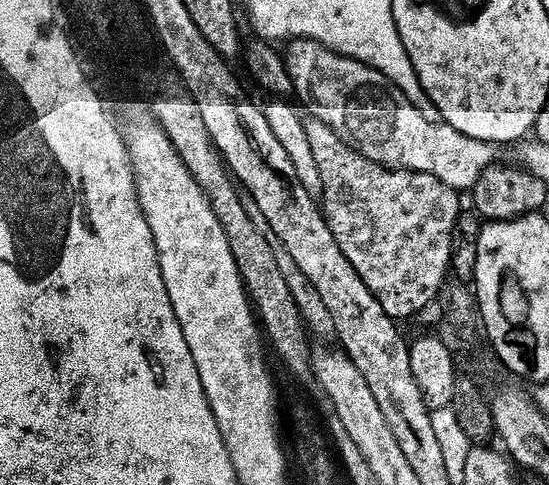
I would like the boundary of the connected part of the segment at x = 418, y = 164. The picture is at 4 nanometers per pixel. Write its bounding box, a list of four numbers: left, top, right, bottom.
[282,38,497,192]

